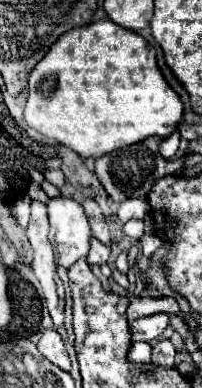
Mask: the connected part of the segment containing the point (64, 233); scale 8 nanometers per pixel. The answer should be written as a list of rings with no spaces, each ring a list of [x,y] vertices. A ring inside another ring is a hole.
[[[52,198],[48,202],[50,242],[54,246],[56,264],[68,268],[90,252],[90,224],[80,204],[70,198]]]

